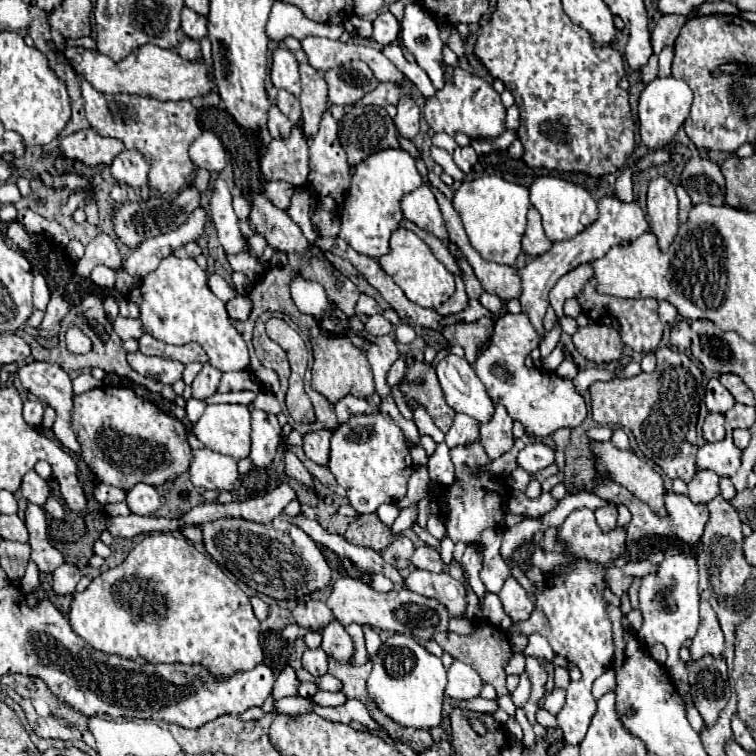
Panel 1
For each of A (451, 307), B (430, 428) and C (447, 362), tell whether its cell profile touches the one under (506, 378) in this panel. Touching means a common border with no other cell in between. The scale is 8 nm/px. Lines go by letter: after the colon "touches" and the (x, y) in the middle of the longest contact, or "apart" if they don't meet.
A: apart
B: apart
C: touches (484, 385)

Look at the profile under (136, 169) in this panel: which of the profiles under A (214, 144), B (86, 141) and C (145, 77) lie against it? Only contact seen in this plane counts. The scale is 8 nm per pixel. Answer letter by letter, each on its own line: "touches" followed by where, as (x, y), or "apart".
A: apart
B: touches (116, 156)
C: apart

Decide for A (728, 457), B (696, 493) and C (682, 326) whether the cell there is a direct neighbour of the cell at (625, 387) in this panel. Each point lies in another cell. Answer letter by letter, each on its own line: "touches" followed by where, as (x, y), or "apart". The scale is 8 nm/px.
A: touches (695, 459)
B: touches (692, 477)
C: touches (678, 349)

